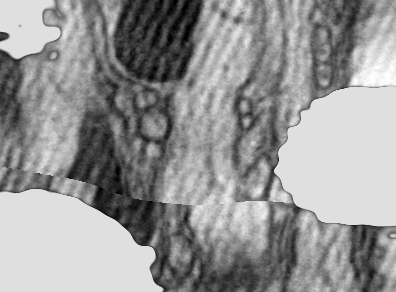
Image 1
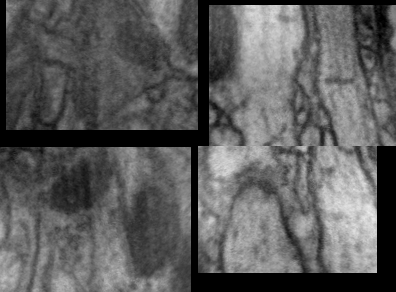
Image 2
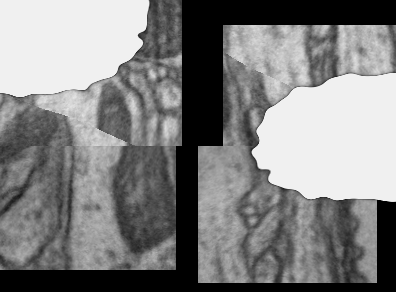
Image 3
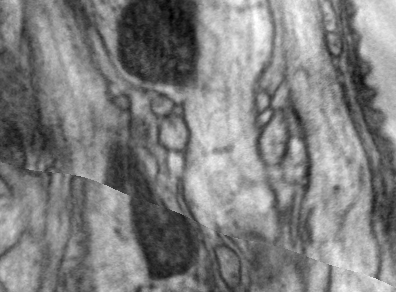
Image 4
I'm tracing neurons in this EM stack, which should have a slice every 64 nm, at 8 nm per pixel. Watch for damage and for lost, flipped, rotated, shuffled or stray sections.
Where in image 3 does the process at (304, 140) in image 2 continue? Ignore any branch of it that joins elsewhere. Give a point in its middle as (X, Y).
(262, 238)

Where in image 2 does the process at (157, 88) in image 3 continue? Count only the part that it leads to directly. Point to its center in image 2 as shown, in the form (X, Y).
(225, 139)

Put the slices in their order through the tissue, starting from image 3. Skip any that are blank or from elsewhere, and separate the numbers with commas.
3, 1, 4, 2

